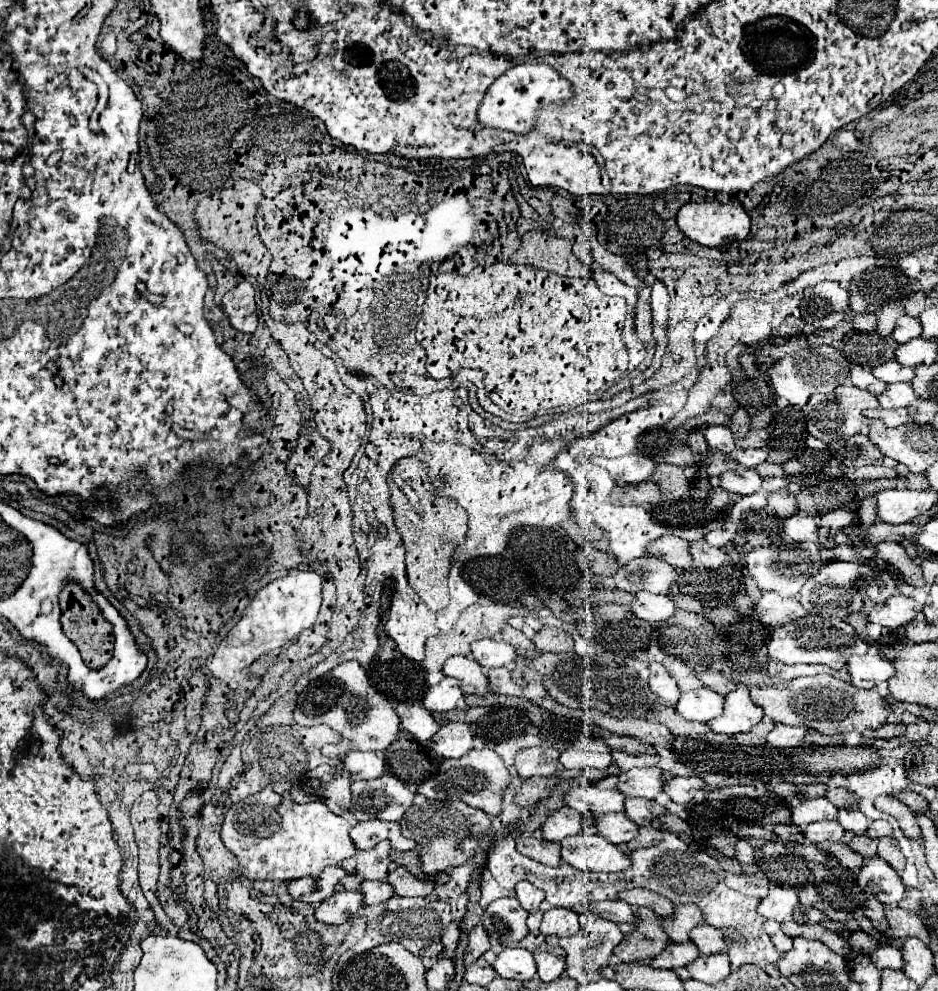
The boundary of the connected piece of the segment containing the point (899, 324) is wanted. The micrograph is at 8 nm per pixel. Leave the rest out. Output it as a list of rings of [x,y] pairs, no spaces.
[[[901,316],[897,322],[895,322],[895,330],[893,330],[893,340],[895,342],[909,342],[917,336],[921,336],[921,324],[917,318],[911,318],[911,316]]]

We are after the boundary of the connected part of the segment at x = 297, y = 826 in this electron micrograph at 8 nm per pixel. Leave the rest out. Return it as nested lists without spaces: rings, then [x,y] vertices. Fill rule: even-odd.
[[[271,788],[233,804],[221,826],[225,848],[237,858],[239,872],[247,880],[295,880],[317,876],[323,868],[341,864],[357,852],[349,838],[349,822],[333,814],[323,802],[297,804]]]

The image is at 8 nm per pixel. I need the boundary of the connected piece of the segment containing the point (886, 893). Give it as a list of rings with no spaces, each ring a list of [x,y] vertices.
[[[879,856],[863,860],[863,866],[857,872],[857,884],[865,894],[873,894],[883,904],[895,906],[905,894],[899,874]]]

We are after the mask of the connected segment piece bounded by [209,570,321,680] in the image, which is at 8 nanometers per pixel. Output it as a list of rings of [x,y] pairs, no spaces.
[[[289,570],[285,577],[278,578],[261,588],[245,610],[245,616],[229,630],[221,640],[213,658],[209,660],[209,670],[213,678],[227,680],[239,674],[243,668],[251,666],[259,656],[281,648],[283,644],[295,640],[305,628],[309,628],[319,614],[321,606],[321,576],[307,570]]]

